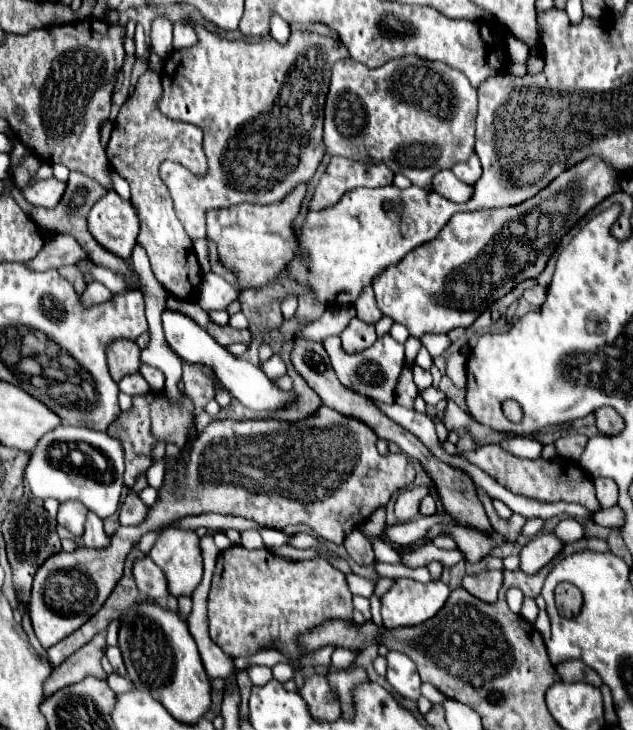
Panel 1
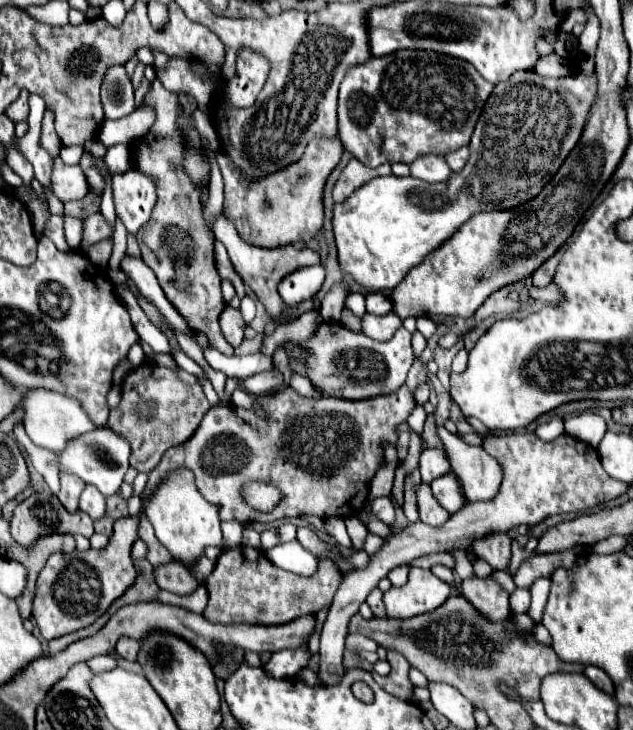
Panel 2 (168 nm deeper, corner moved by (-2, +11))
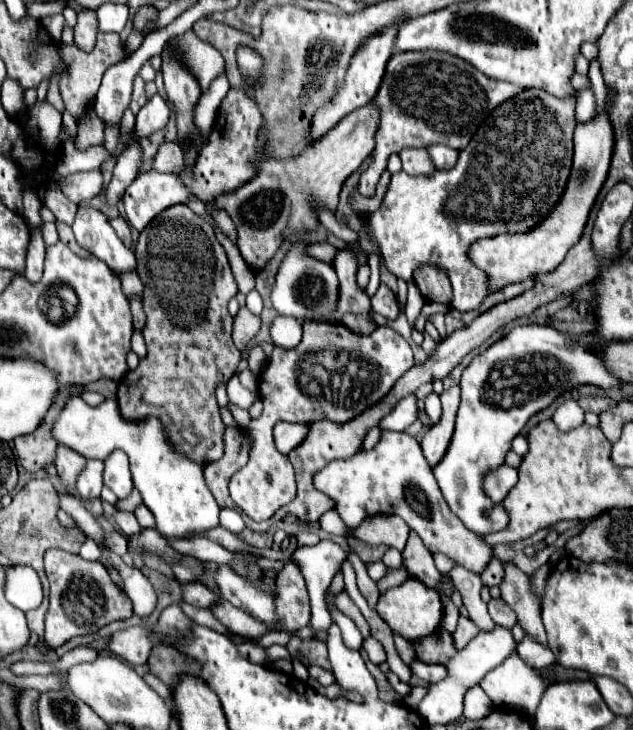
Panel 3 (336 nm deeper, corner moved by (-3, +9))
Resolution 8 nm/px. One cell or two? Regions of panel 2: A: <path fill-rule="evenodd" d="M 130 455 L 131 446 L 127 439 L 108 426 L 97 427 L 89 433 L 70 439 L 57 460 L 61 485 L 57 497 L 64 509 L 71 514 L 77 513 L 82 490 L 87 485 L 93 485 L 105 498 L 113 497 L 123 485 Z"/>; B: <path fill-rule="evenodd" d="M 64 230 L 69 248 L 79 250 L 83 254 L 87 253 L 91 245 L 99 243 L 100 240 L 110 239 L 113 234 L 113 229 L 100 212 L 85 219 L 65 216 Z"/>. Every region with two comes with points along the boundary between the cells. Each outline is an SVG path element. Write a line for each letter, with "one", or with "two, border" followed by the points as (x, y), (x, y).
A: two, border (60, 474), (62, 472), (74, 474), (87, 484)
B: two, border (82, 219), (81, 234), (79, 249)

